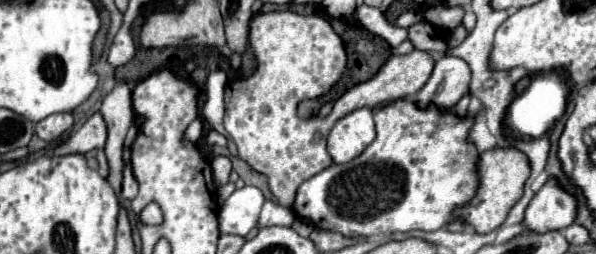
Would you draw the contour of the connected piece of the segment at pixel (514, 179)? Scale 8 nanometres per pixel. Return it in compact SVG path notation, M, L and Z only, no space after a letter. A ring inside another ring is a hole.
M496 147L496 149L488 149L480 155L478 173L480 173L478 195L466 207L460 207L454 213L456 213L456 217L464 215L466 225L474 227L478 233L490 233L506 221L506 215L522 197L524 183L530 177L530 161L516 147Z

